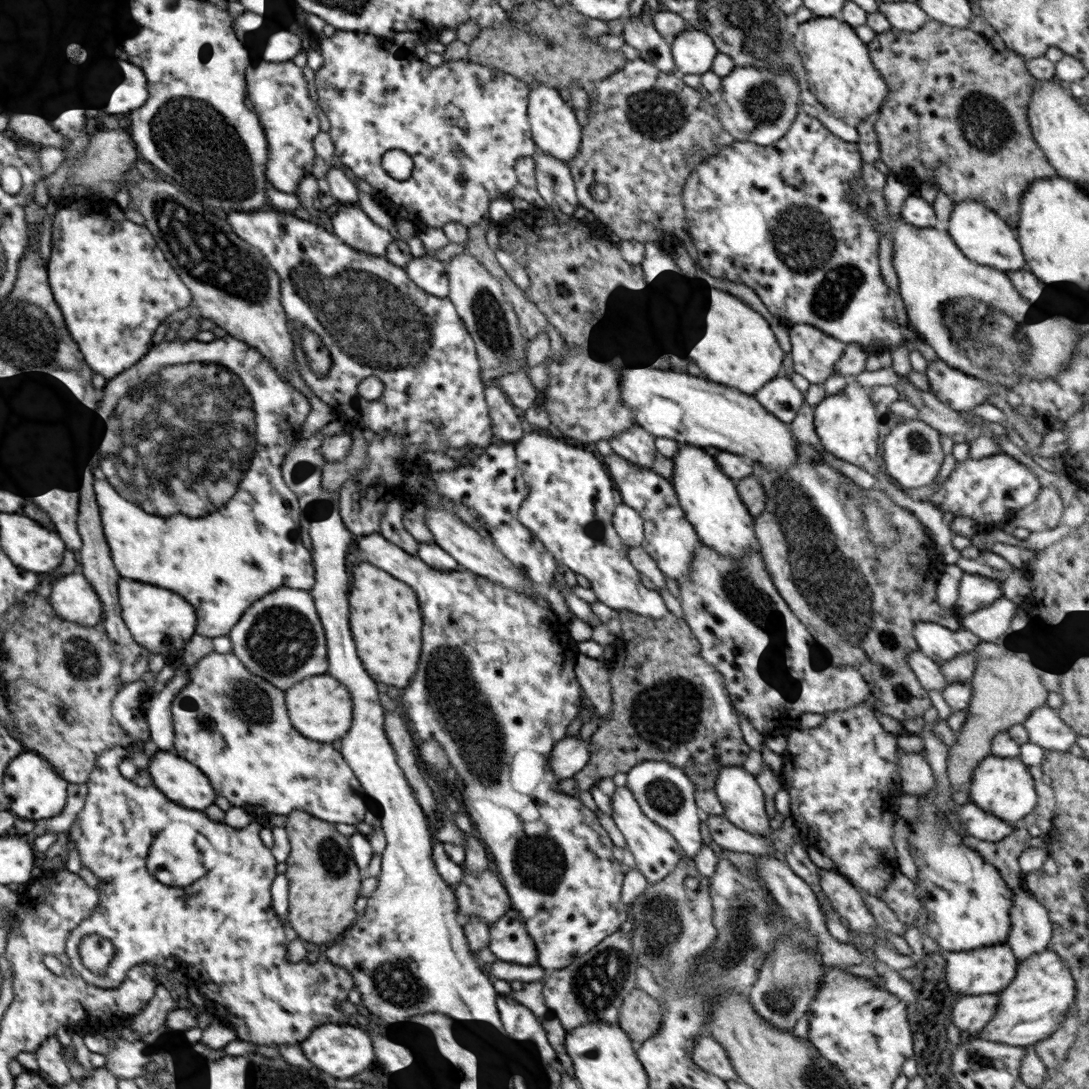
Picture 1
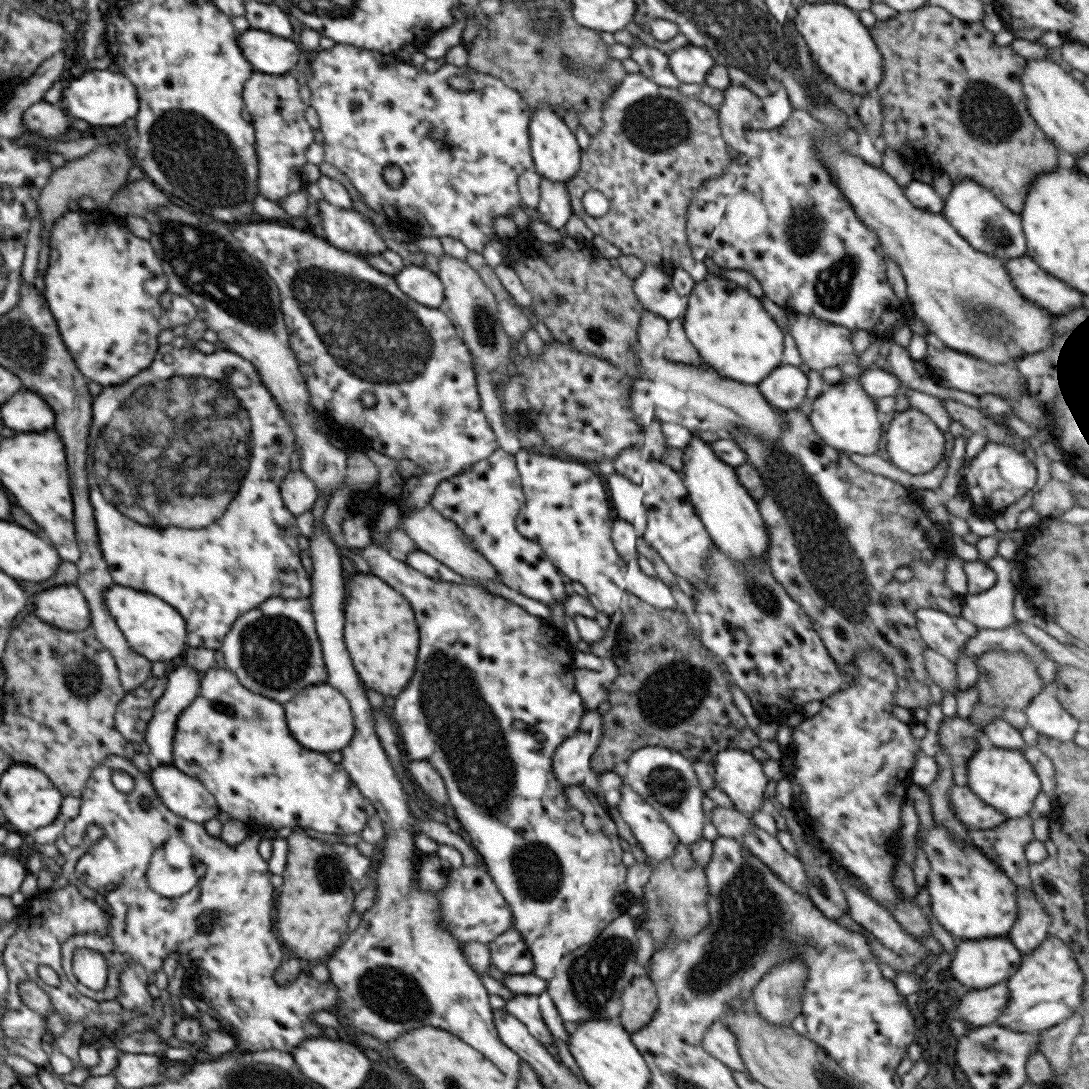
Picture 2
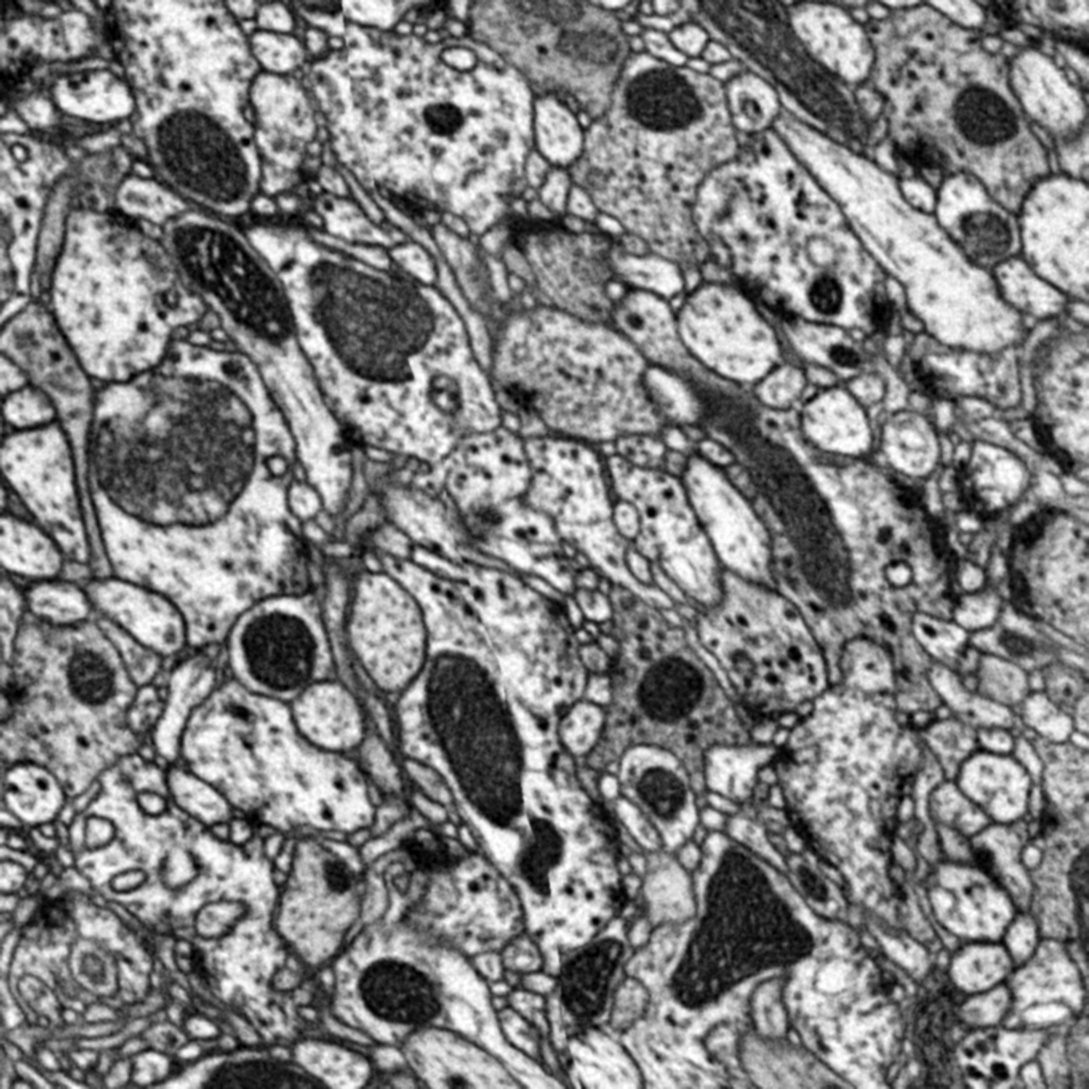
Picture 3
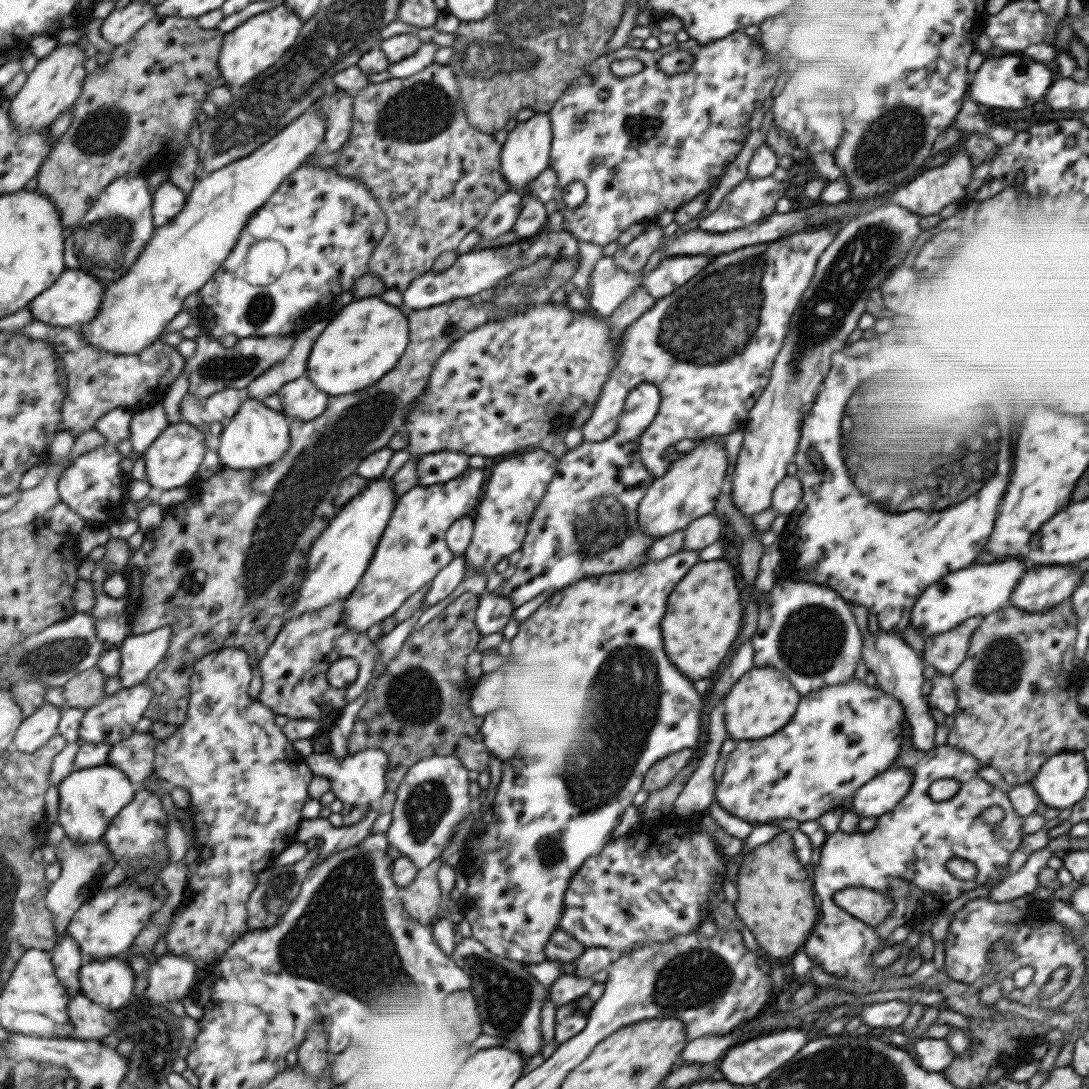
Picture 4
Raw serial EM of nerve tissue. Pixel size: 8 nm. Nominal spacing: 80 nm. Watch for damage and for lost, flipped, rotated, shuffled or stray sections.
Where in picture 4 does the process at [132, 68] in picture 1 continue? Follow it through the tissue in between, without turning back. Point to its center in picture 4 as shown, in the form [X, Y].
[1015, 82]

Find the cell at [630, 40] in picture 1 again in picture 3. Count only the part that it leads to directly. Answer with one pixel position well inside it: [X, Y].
[657, 43]

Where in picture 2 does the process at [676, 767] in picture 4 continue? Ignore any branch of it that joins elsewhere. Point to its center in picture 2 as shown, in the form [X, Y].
[423, 772]

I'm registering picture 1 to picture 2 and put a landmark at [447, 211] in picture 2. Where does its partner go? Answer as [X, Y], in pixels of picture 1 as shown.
[450, 199]

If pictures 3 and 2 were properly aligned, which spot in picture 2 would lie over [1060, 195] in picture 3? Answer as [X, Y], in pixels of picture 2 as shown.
[1065, 194]

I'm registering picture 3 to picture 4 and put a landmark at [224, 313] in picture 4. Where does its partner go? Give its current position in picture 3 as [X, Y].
[862, 302]

